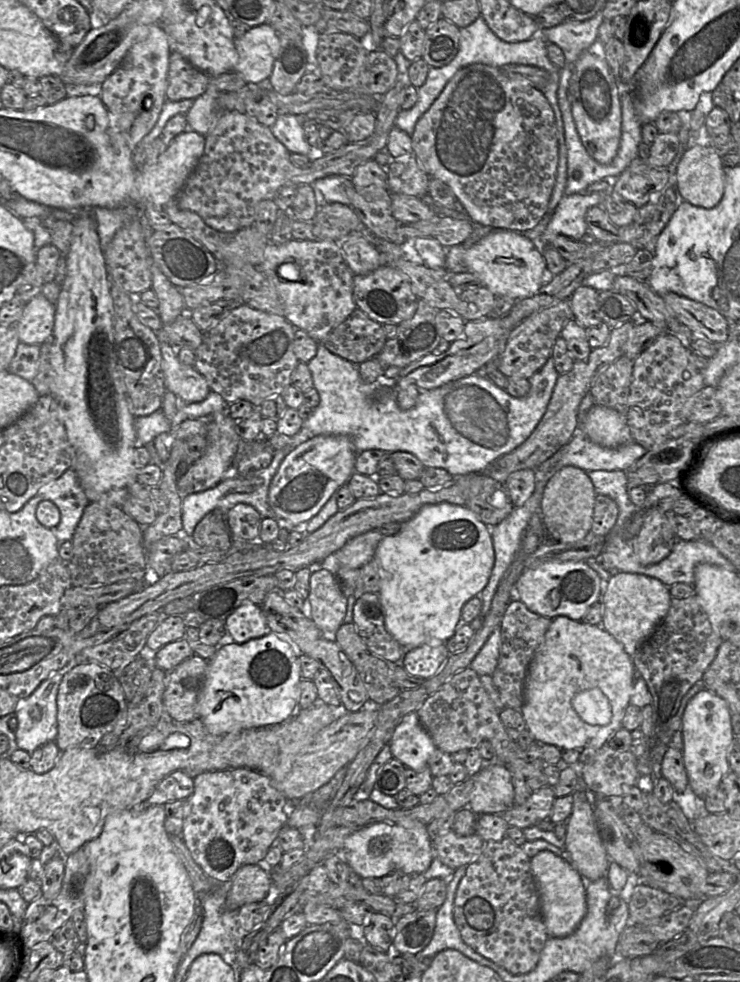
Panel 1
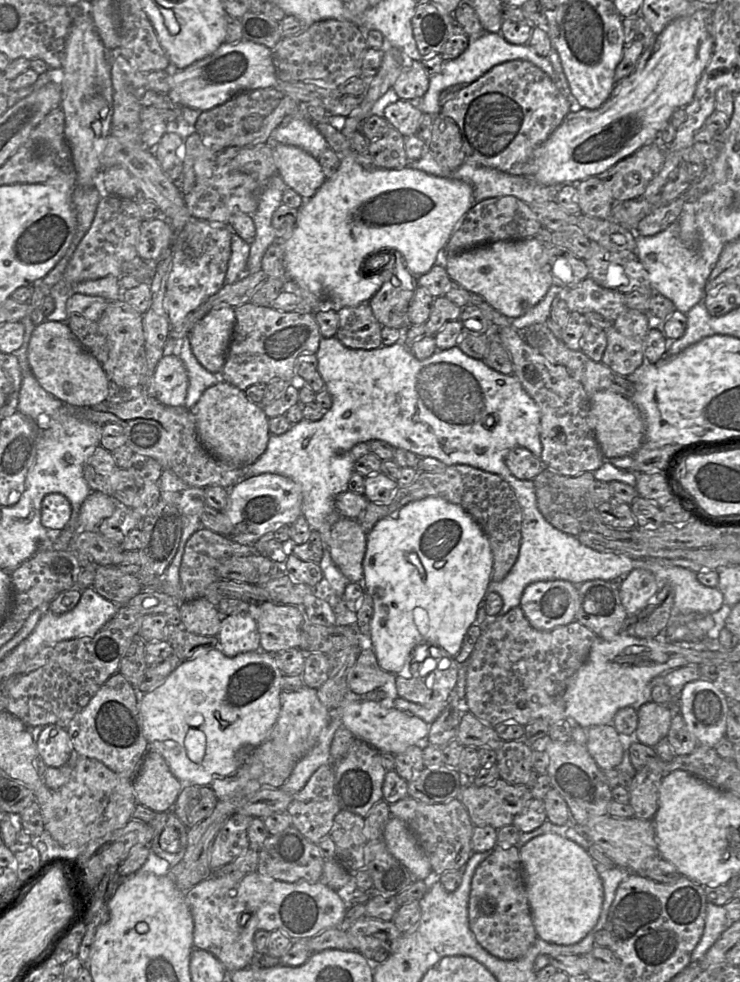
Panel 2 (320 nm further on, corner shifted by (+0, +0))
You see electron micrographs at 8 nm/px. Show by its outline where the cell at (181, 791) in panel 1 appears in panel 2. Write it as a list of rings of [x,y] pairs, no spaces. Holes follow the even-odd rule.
[[[304,685],[295,692],[282,691],[280,694],[281,709],[279,717],[268,737],[257,747],[243,747],[238,752],[239,767],[230,777],[215,778],[210,787],[218,800],[243,789],[251,780],[258,780],[262,787],[281,788],[290,776],[296,763],[302,759],[317,743],[320,732],[331,721],[331,712],[321,703],[317,690]]]

